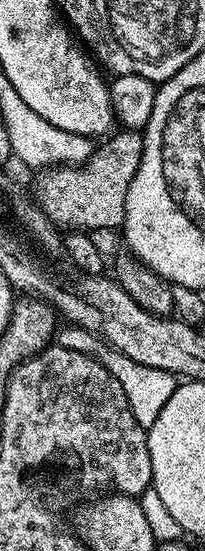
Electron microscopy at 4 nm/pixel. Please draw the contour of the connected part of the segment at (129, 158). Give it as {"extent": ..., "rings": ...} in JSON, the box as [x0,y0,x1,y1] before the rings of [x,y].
{"extent":[34,130,143,234],"rings":[[[119,130],[108,135],[82,163],[74,166],[50,166],[42,169],[35,180],[34,199],[38,207],[63,230],[86,230],[95,234],[98,228],[118,229],[123,223],[125,198],[129,182],[143,153],[143,134],[139,130]]]}

